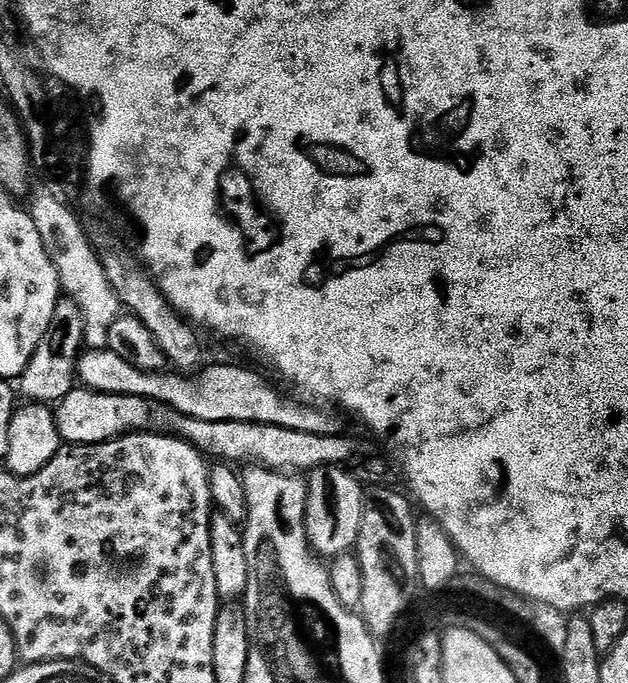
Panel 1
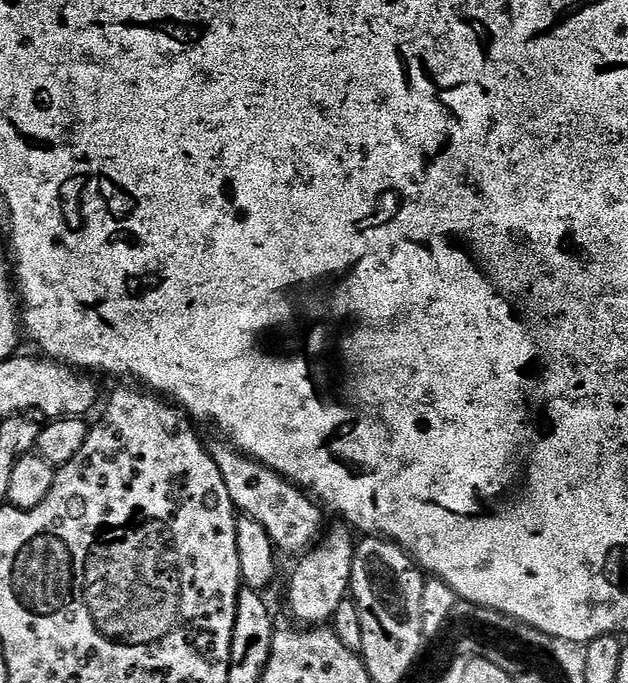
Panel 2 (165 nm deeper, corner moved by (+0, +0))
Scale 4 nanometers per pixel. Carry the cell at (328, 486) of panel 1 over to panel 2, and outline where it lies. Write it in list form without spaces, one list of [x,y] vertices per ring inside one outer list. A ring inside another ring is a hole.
[[[329,527],[316,547],[299,557],[300,565],[292,572],[292,581],[288,584],[288,608],[296,619],[293,621],[301,625],[327,625],[334,610],[338,610],[341,602],[349,599],[352,587],[352,559],[356,553],[356,544],[354,539],[352,540],[353,533],[347,527],[339,527]]]

